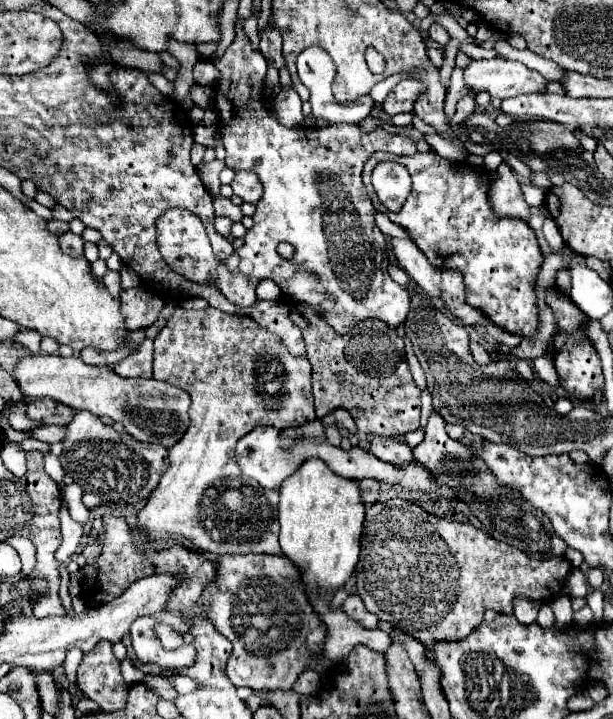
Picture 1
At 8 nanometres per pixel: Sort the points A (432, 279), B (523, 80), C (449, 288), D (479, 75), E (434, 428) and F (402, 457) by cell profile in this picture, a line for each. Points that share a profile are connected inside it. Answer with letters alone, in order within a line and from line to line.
A
B D
C
E
F

